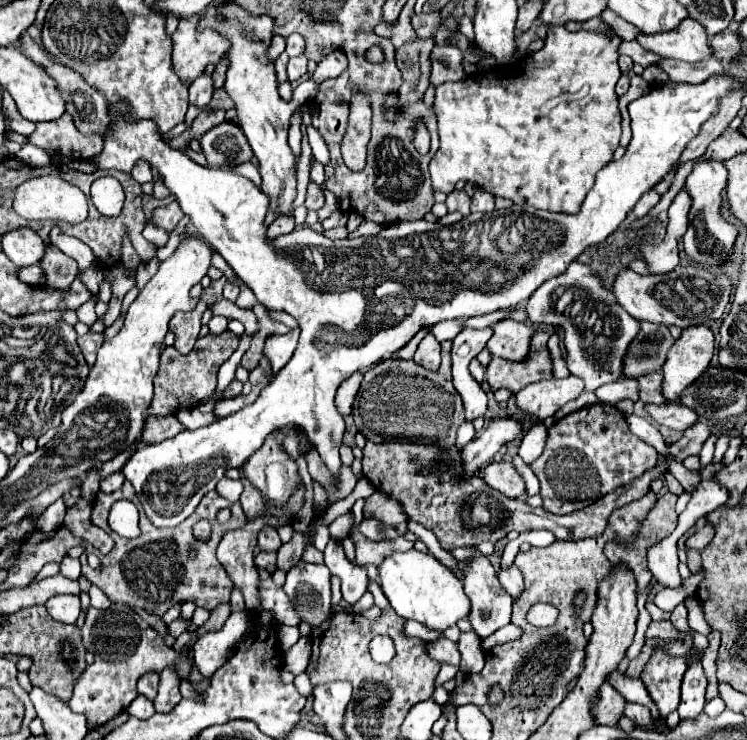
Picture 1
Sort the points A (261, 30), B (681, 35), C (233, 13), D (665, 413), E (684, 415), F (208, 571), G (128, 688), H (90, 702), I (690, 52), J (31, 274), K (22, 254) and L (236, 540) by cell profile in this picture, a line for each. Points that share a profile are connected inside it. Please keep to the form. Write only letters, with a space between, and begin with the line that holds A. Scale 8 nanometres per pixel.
A C
B I
D E
F
G H
J
K
L

